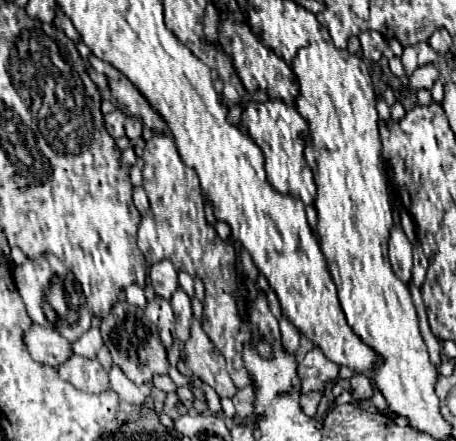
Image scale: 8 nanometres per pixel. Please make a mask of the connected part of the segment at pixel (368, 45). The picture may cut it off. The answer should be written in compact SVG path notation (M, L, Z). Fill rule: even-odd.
M366 31L359 36L361 40L361 48L363 48L363 56L369 60L380 60L383 56L383 51L387 46L387 41L384 36L377 31Z

